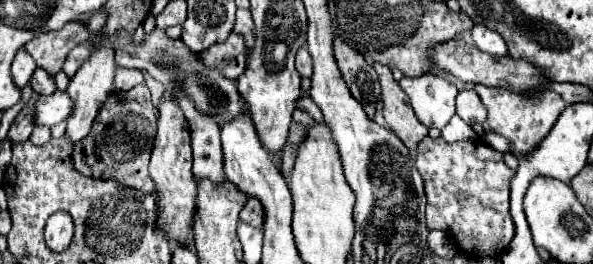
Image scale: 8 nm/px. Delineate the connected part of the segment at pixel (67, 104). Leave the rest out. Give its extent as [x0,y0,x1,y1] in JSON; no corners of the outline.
[34,90,72,126]

